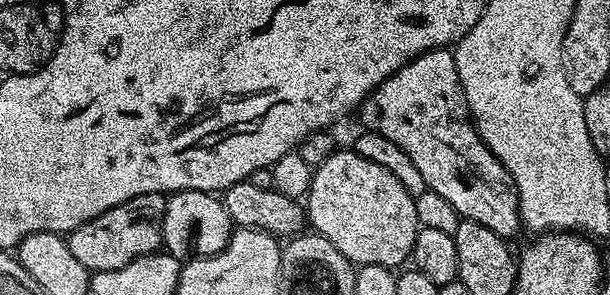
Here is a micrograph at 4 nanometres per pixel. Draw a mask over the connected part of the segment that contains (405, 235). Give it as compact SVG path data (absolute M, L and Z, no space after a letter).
M335 151L315 166L306 198L306 221L353 266L397 267L412 255L418 223L416 198L378 163L362 159L355 151Z

